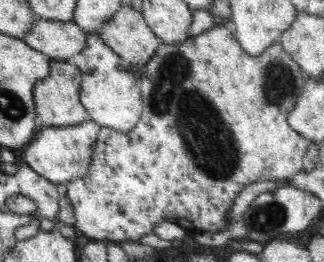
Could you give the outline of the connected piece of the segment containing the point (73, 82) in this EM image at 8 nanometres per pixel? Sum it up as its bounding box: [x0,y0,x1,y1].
[33,59,90,127]

